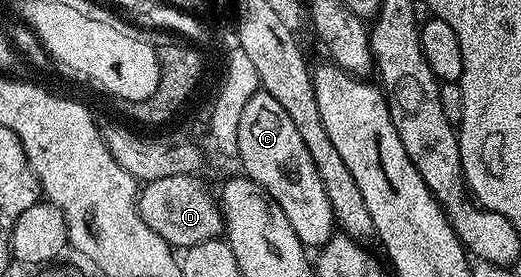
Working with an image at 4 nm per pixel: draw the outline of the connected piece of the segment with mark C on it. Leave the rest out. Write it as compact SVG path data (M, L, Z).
M258 90L247 101L239 119L236 155L239 155L246 178L257 183L274 203L283 209L296 236L308 248L320 249L335 233L331 201L327 201L319 169L307 153L307 145L292 124L283 105L265 91Z

